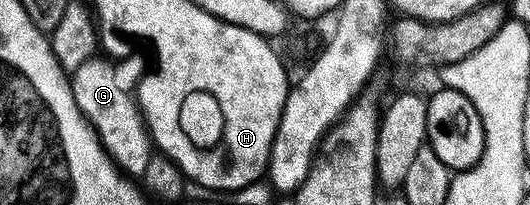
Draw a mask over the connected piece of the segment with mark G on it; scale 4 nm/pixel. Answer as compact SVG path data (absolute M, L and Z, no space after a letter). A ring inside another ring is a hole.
M95 57L87 61L83 69L72 72L71 82L79 109L97 131L114 163L128 176L142 177L155 156L155 144L149 136L145 117L141 114L141 104L135 94L145 77L147 63L133 58L113 62L105 57Z

